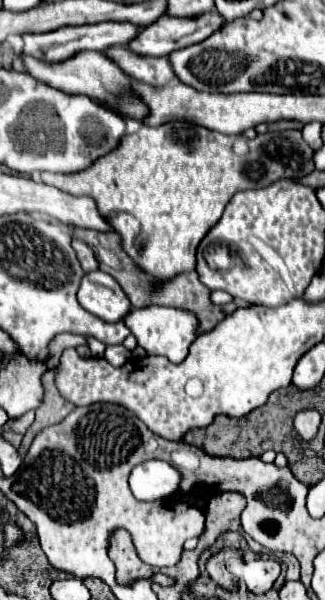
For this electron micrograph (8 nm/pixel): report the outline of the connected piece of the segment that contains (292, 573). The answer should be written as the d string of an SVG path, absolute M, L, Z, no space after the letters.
M282 553L280 561L282 561L282 563L288 563L288 573L286 573L286 579L288 579L288 581L290 581L290 579L292 579L292 581L300 579L300 565L298 565L298 559L296 559L294 555Z

